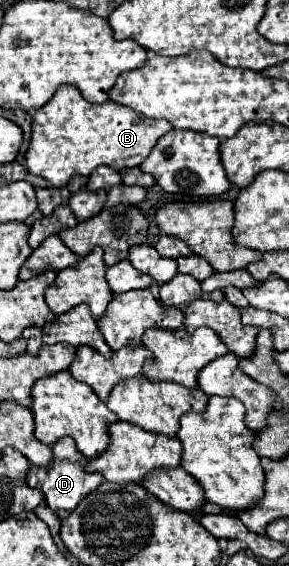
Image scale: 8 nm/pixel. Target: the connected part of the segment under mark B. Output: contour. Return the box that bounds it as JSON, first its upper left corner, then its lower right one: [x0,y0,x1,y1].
[26,85,172,187]

